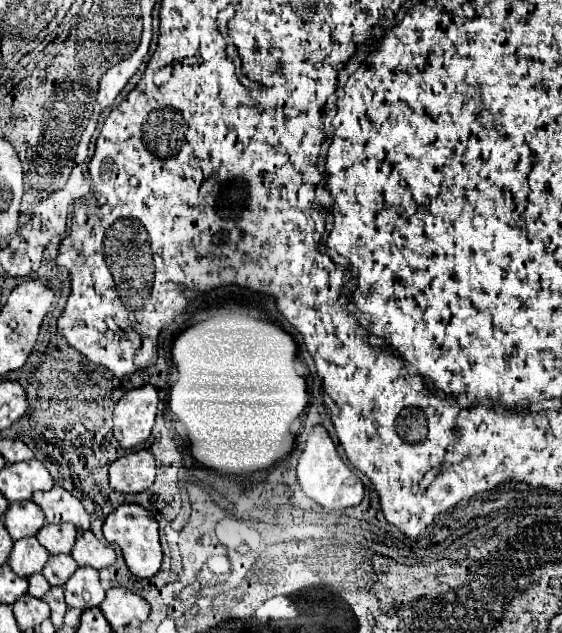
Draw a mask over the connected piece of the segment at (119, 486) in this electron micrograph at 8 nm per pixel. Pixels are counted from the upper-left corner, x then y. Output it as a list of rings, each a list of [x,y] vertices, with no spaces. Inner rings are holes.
[[[148,450],[130,452],[110,464],[110,486],[124,494],[144,492],[152,486],[154,474],[156,462]]]

